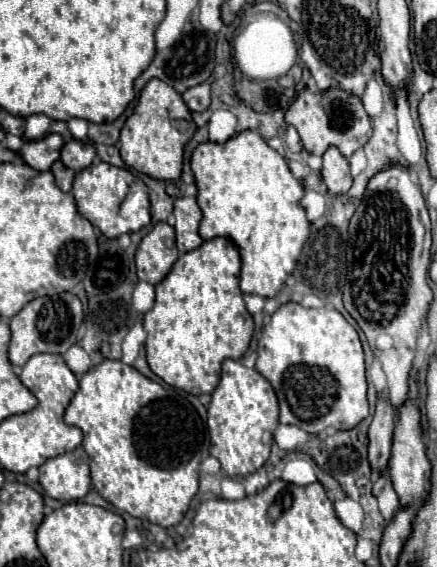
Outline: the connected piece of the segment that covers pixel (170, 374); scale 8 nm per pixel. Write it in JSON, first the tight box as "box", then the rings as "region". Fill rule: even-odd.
{"box":[143,238,253,396],"region":[[[211,238],[205,240],[199,248],[179,256],[171,272],[155,286],[155,306],[143,318],[143,326],[147,332],[145,350],[151,370],[169,386],[181,388],[195,396],[211,394],[221,380],[223,360],[239,360],[247,352],[253,336],[253,318],[245,308],[243,292],[239,288],[239,272],[241,256],[237,246],[227,238]]]}

